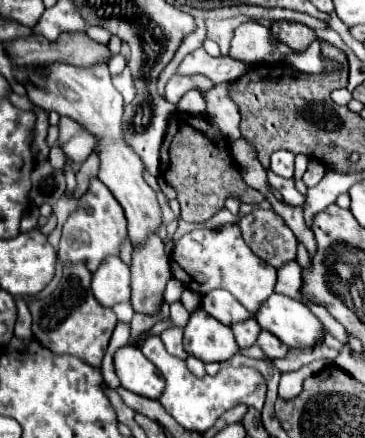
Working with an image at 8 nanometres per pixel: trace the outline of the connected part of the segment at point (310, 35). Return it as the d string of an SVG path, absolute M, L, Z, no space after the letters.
M274 22L274 28L278 30L278 38L284 38L284 42L294 50L304 50L308 42L316 40L314 30L310 30L304 24L292 24L292 22Z

